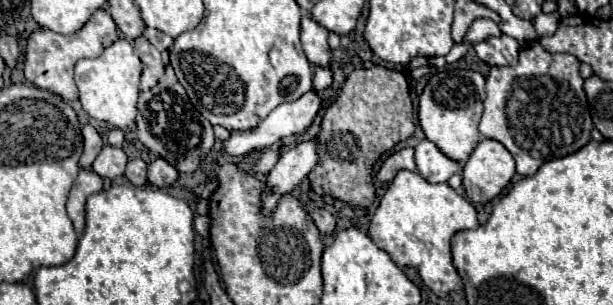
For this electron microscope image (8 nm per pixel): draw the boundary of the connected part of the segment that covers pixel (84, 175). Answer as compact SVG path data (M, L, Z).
M80 169L66 203L66 211L78 233L84 231L84 203L88 195L102 191L102 187L104 187L104 181L98 173L92 173L90 169Z

